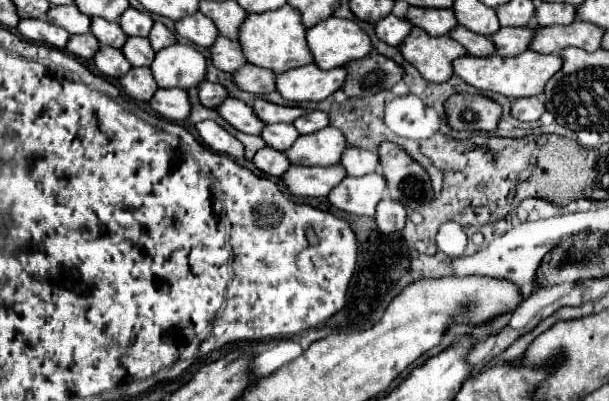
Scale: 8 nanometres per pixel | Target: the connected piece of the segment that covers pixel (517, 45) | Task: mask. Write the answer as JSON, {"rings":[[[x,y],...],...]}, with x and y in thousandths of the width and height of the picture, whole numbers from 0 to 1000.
{"rings":[[[870,65],[821,70],[814,85],[805,90],[805,100],[811,105],[818,140],[851,140],[854,130],[867,125],[874,90],[877,90],[877,75]]]}

